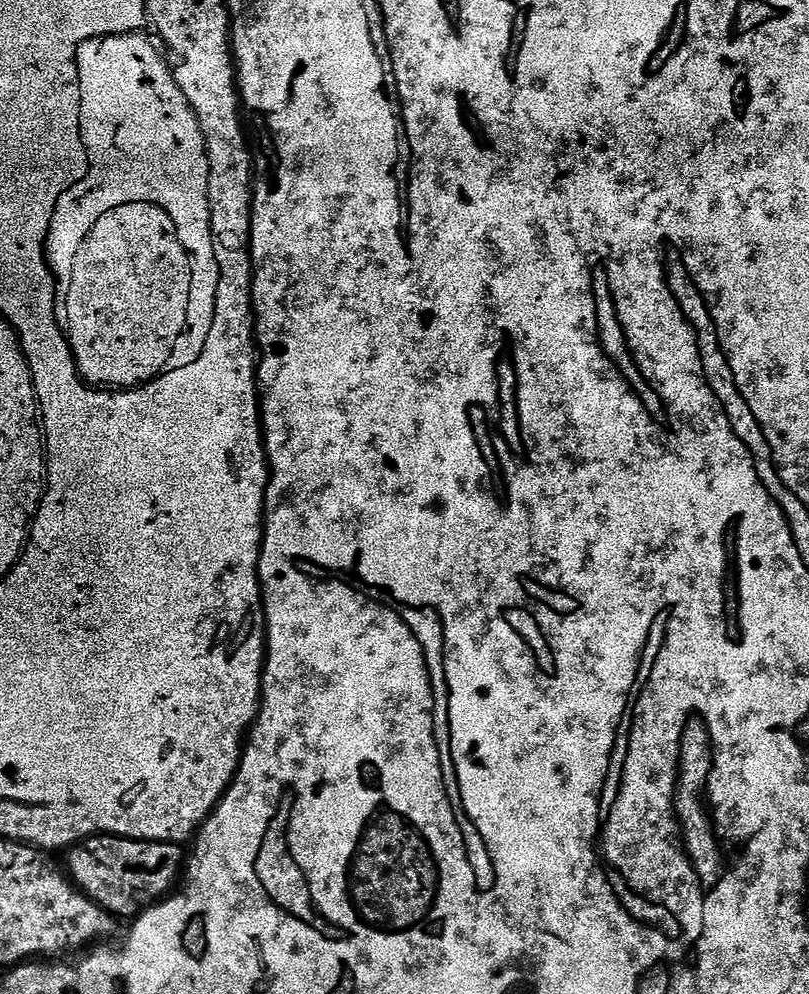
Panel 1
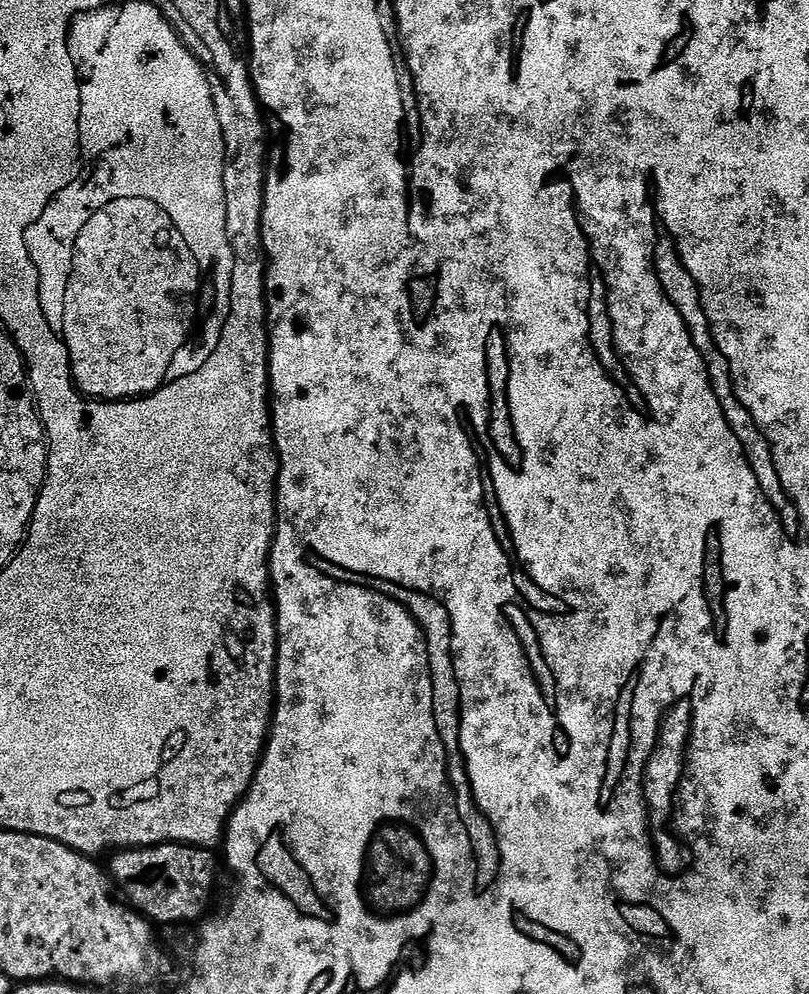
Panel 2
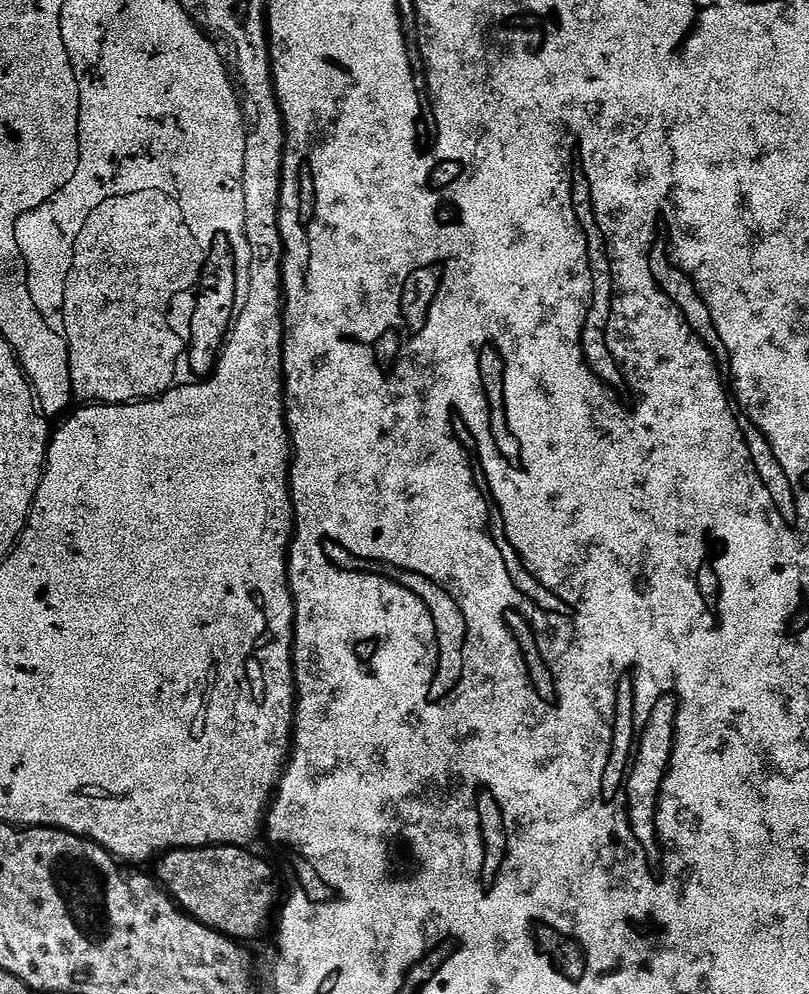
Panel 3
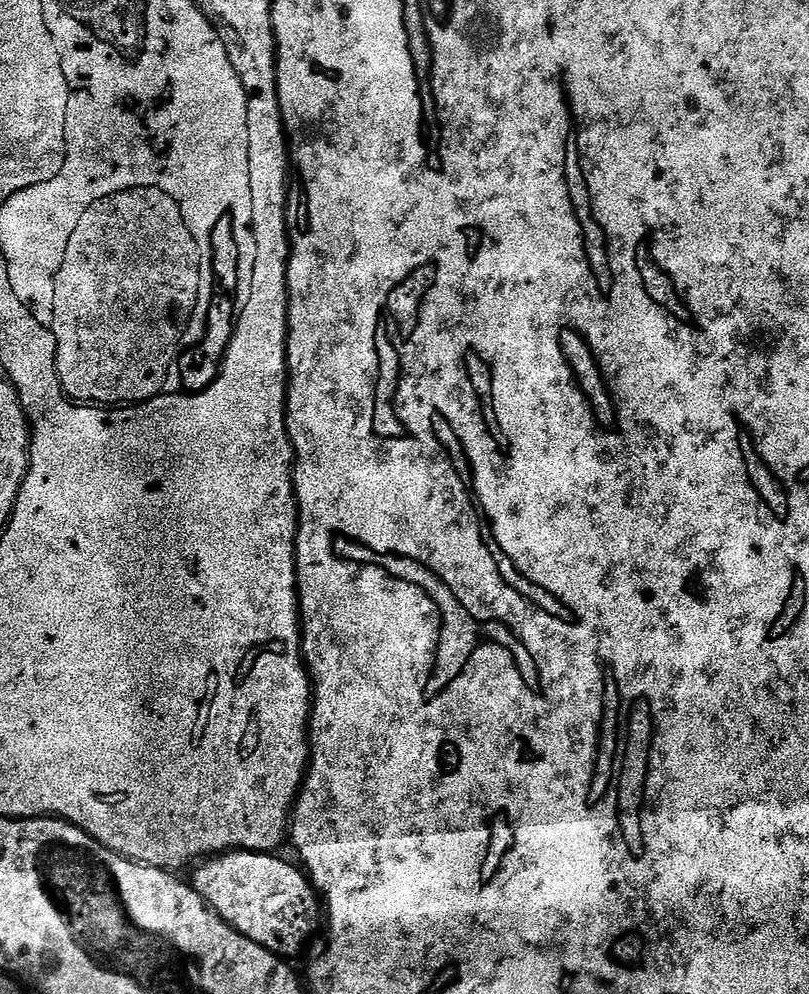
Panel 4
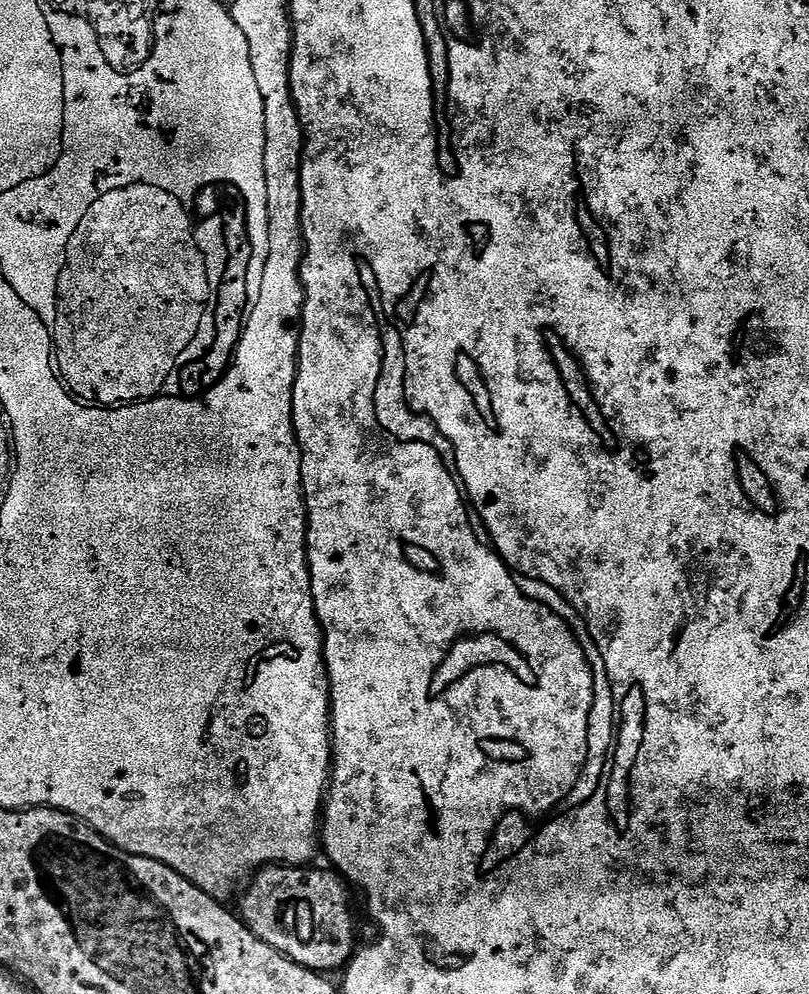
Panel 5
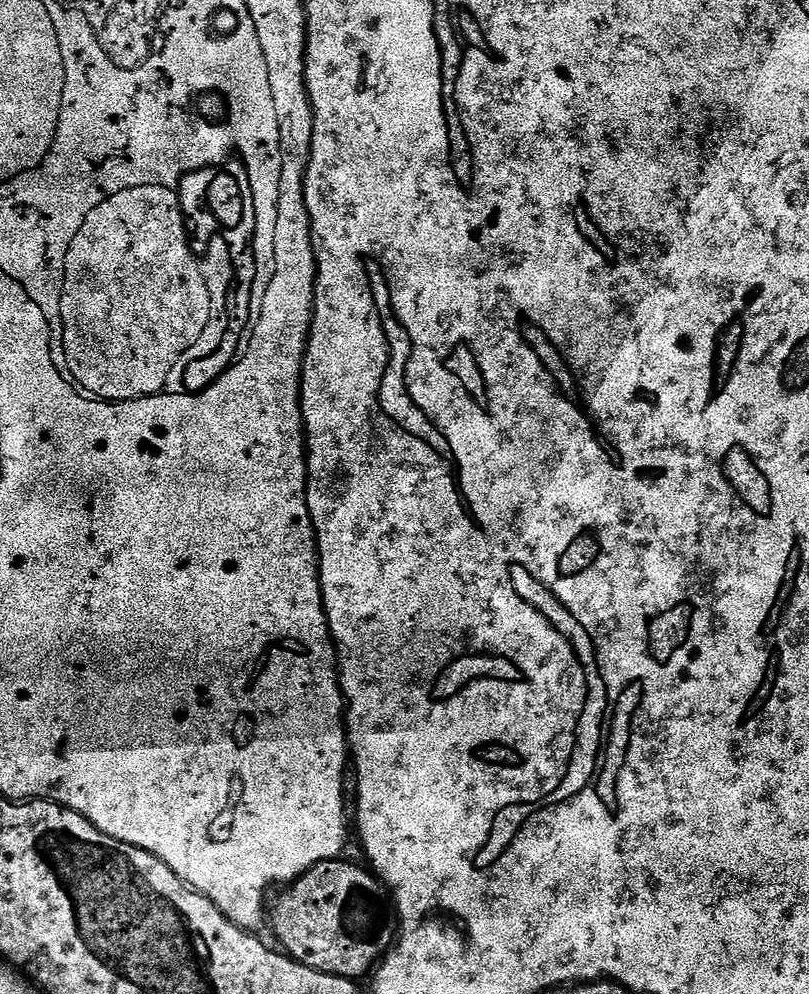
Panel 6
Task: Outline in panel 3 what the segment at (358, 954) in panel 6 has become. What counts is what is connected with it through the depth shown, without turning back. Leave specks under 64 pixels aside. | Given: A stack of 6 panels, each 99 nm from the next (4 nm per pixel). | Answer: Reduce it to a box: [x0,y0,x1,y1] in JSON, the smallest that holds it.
[155,846,272,942]

